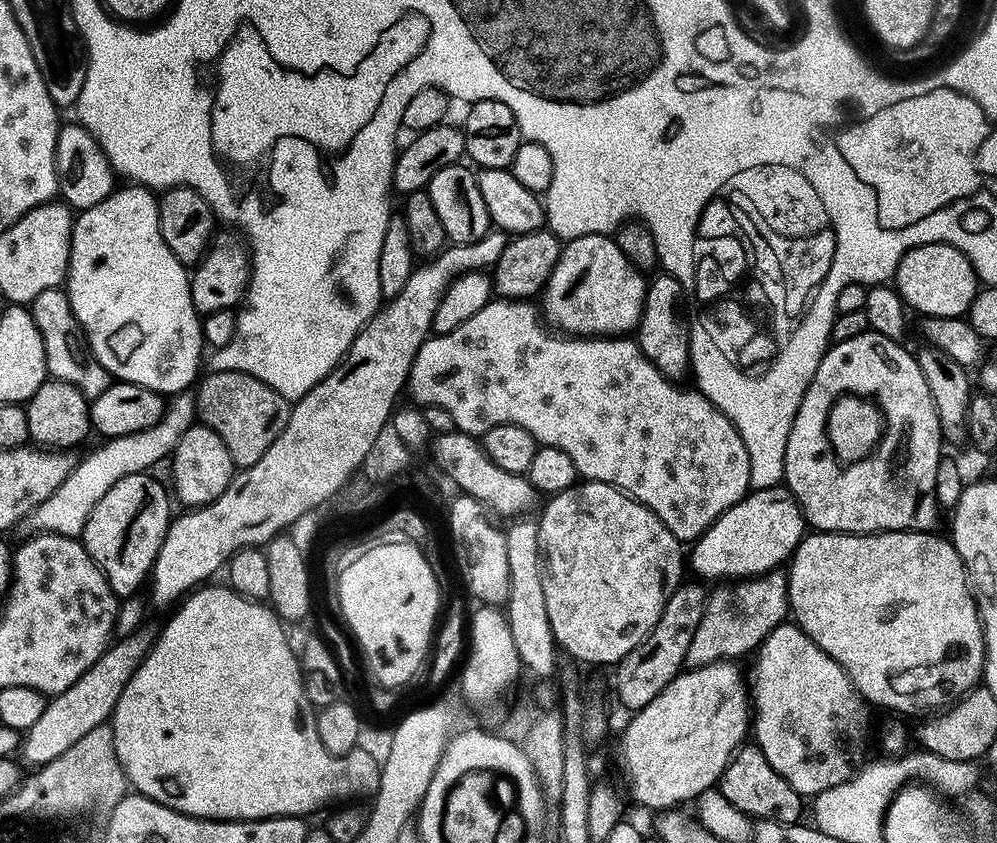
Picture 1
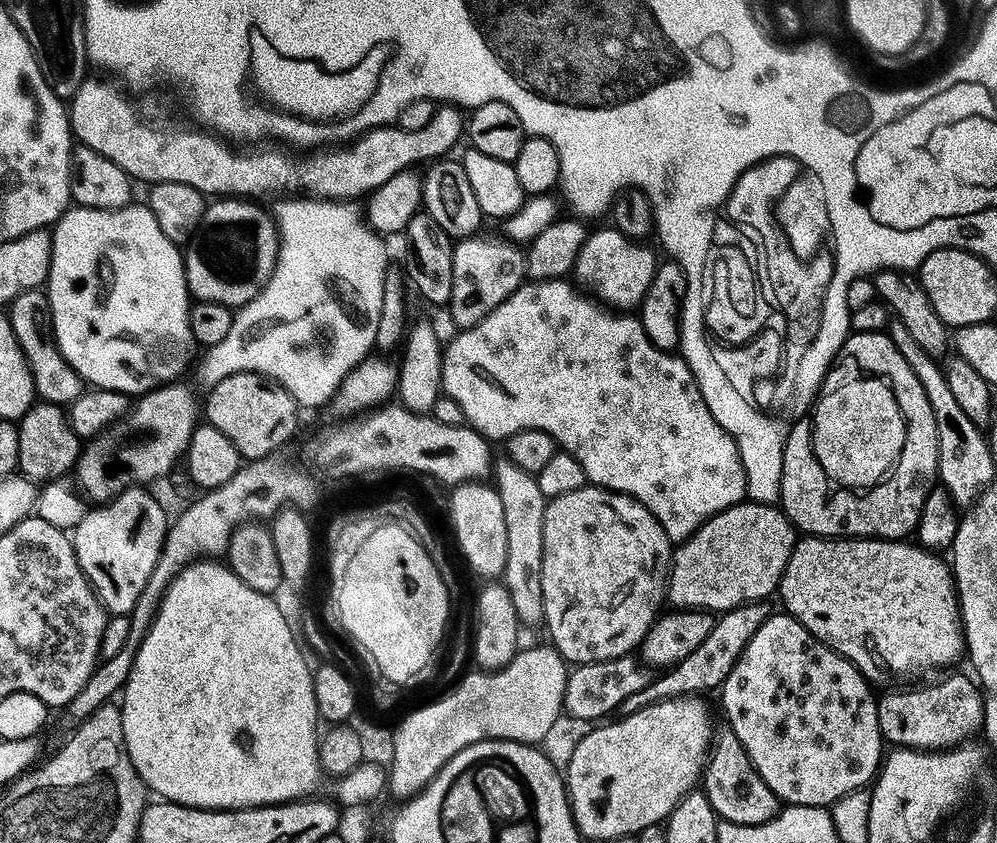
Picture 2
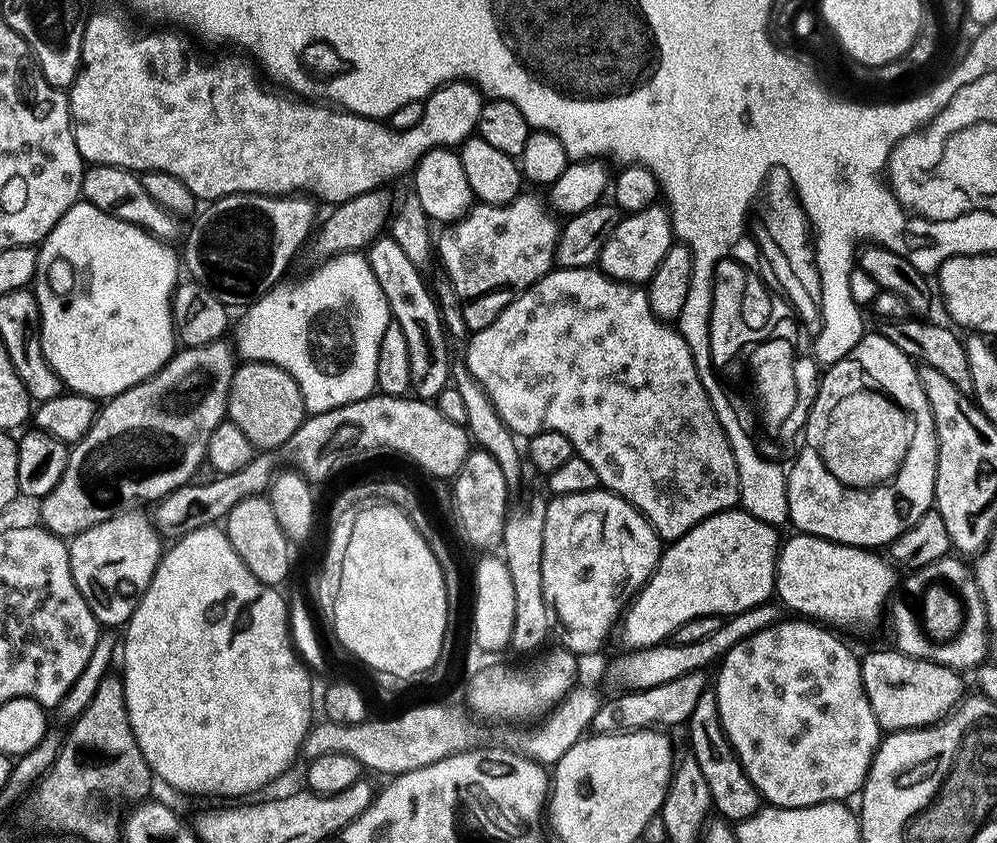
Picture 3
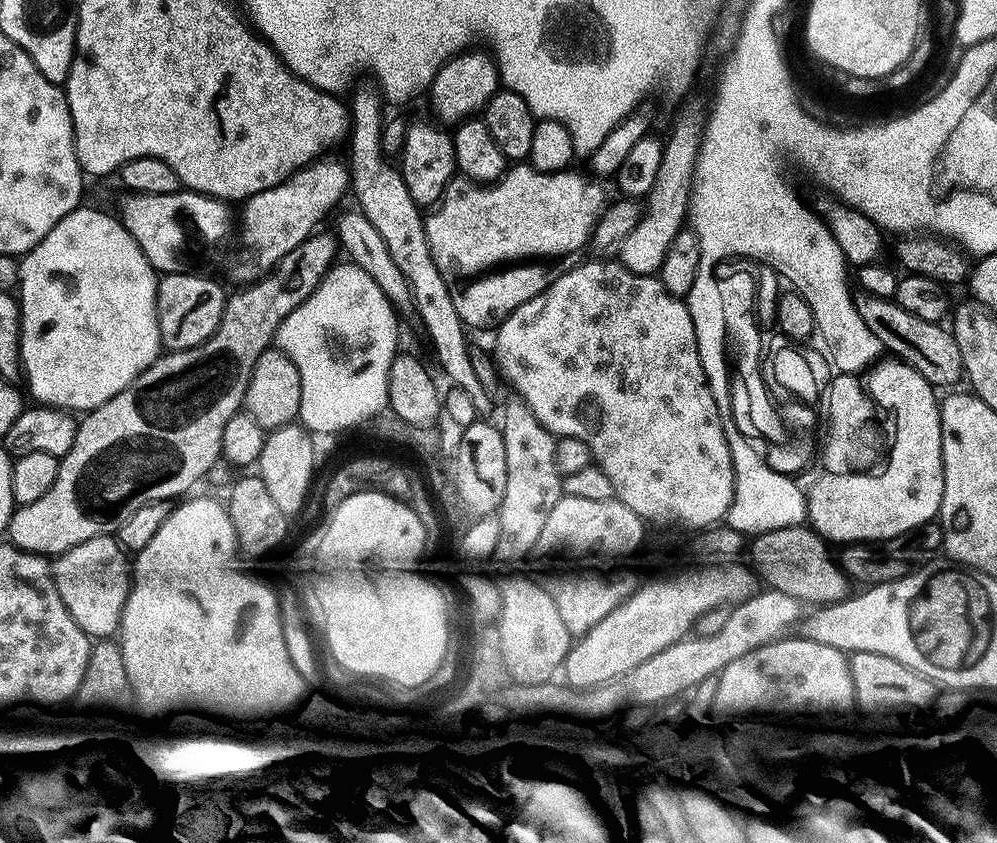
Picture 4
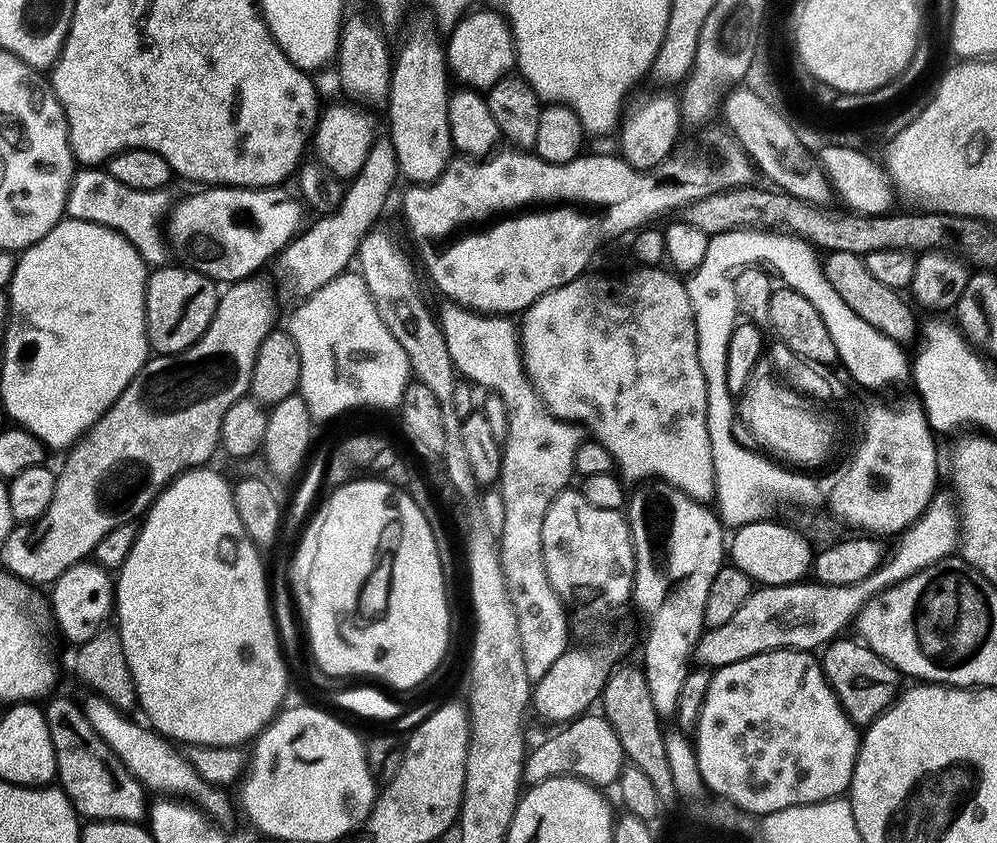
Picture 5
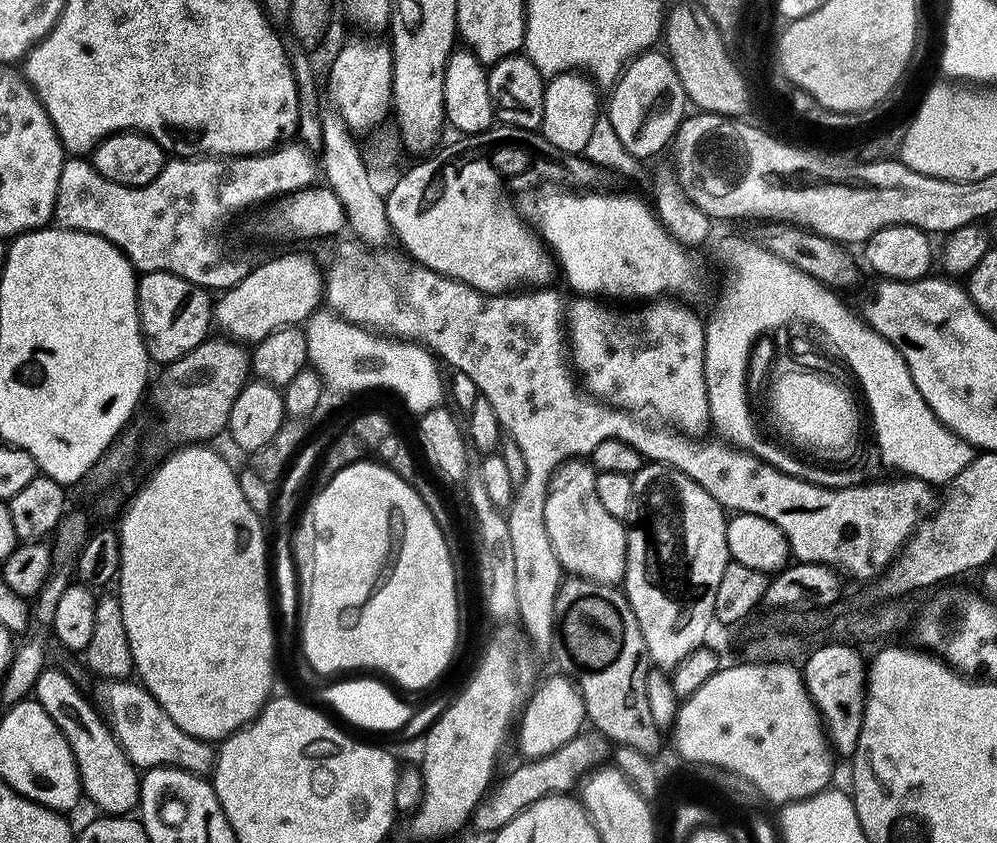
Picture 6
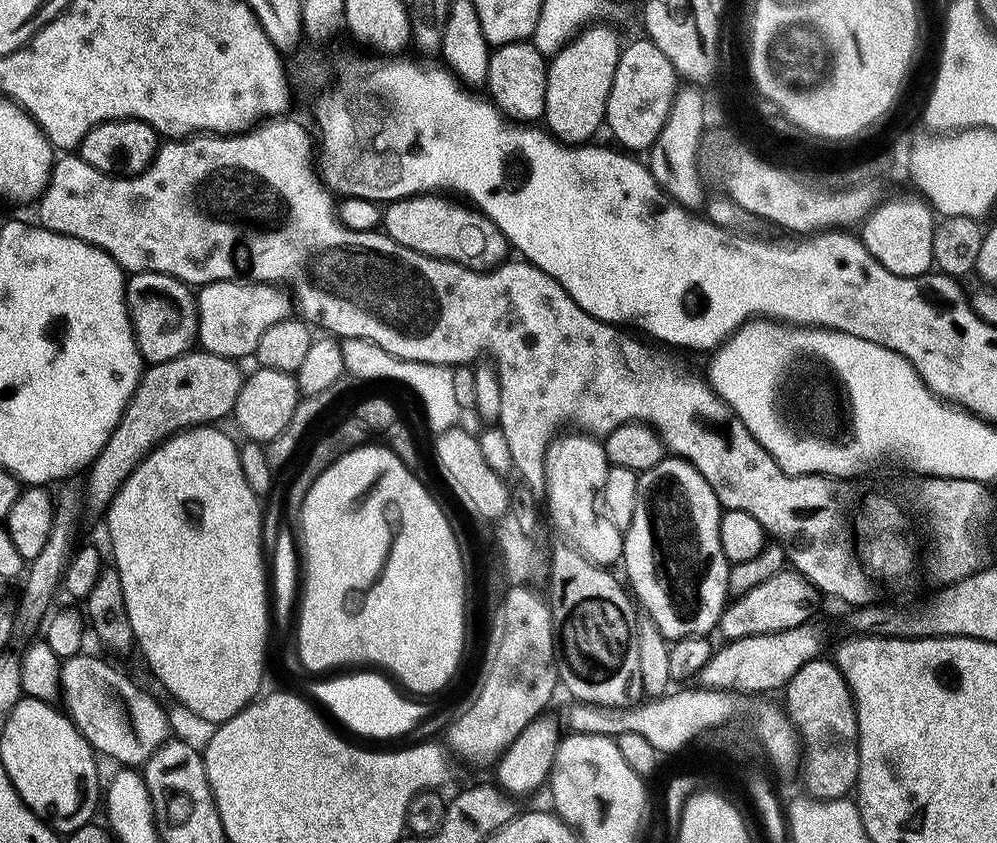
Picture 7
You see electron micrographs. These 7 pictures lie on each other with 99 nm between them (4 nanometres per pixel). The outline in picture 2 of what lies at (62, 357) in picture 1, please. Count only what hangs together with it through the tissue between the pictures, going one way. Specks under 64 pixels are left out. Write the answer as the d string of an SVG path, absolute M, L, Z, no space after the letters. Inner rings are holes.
M40 290L18 294L12 299L6 314L10 318L10 324L14 326L14 334L18 338L18 344L22 346L22 354L32 371L32 381L36 387L37 397L45 404L71 406L86 391L86 384L68 365L66 358L62 358L52 338L47 295Z

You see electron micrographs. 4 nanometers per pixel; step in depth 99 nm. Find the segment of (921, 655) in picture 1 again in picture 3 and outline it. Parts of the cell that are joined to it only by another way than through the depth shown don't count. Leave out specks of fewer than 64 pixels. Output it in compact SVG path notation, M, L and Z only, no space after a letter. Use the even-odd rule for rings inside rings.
M792 534L789 540L787 537L781 543L776 557L775 595L785 609L793 608L796 611L793 613L836 630L856 628L859 624L872 624L883 612L885 615L886 605L898 584L897 569L885 557L884 561L880 555L876 550L835 544L832 540L823 540L820 536Z

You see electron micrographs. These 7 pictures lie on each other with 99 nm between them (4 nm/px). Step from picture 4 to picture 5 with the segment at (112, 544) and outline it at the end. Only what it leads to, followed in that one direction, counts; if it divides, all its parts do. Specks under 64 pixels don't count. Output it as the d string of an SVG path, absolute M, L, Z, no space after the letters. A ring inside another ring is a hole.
M81 562L70 566L62 573L56 583L51 585L50 612L56 615L60 632L72 646L85 644L90 637L100 631L104 620L114 612L114 580L109 569L95 562ZM89 563L89 564L88 564ZM109 576L109 577L108 577ZM104 620L104 621L103 621Z

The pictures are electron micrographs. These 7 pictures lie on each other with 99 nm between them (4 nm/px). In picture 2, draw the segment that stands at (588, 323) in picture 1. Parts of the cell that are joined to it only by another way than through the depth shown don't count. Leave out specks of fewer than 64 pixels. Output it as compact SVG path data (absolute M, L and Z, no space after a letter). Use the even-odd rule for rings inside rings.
M611 226L600 228L596 233L594 231L585 238L585 244L578 252L576 264L574 267L574 280L577 285L587 295L595 298L599 303L612 310L632 310L642 302L646 290L650 286L650 278L654 278L658 257L648 249L649 245L644 242L637 242L626 238Z

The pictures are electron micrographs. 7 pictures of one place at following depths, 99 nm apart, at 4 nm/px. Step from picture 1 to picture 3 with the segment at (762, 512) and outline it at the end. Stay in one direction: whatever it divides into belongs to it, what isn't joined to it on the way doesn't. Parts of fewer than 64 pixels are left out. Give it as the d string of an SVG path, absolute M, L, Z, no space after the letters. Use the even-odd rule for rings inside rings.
M743 510L719 512L706 518L682 538L671 541L661 551L660 562L652 572L636 599L624 609L618 624L618 636L628 650L654 647L675 637L683 624L700 617L727 618L769 603L776 591L776 557L782 536L773 525L754 518Z

